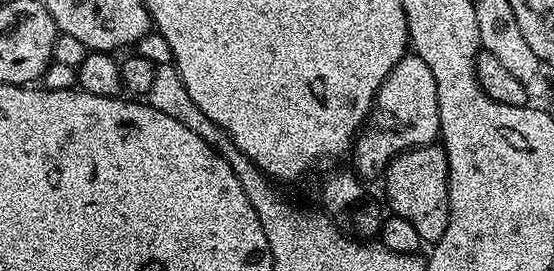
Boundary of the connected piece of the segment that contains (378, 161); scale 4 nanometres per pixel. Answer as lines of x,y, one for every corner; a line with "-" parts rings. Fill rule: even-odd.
411,52
405,53
404,58
398,60
382,80
372,110
353,141
351,169
361,180
379,179
397,154
416,150
419,146
431,146
439,137
438,84
434,84
434,75
430,73
426,60

